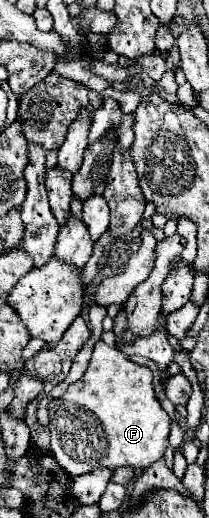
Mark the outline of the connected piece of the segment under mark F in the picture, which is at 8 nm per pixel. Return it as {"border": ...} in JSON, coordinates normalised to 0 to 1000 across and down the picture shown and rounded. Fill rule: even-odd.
{"border":[[[474,656],[388,734],[234,780],[244,873],[340,919],[397,919],[474,900],[713,903],[809,861],[818,807],[732,757],[732,722]]]}

